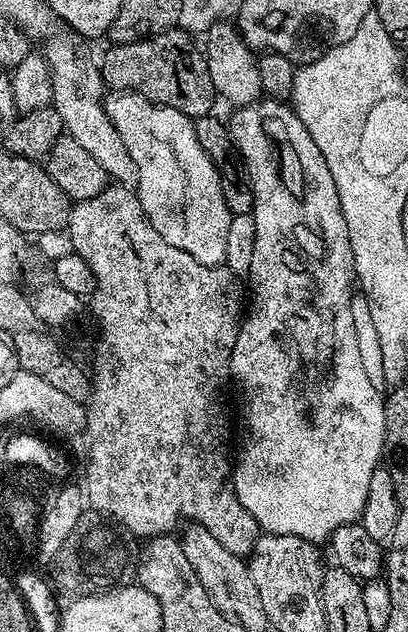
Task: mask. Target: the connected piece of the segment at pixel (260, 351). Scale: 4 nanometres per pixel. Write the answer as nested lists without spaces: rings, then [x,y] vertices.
[[[272,96],[232,111],[233,123],[227,129],[232,137],[233,145],[243,163],[243,173],[253,189],[253,219],[255,220],[255,252],[251,252],[251,268],[247,275],[249,286],[253,289],[253,303],[248,303],[247,313],[242,317],[241,327],[235,340],[235,348],[231,352],[229,372],[232,381],[237,382],[237,390],[241,393],[241,426],[245,431],[241,434],[241,451],[236,451],[235,461],[231,466],[231,481],[235,496],[239,496],[239,504],[247,508],[257,521],[258,531],[279,536],[299,536],[314,544],[328,543],[335,528],[343,528],[343,524],[351,524],[360,519],[363,508],[367,504],[367,488],[371,484],[371,476],[378,469],[381,453],[386,453],[385,445],[385,400],[382,391],[376,390],[363,372],[363,364],[359,357],[359,347],[355,341],[355,323],[351,320],[351,300],[355,293],[355,275],[353,273],[353,257],[351,256],[351,240],[347,232],[347,224],[343,220],[343,208],[339,204],[339,192],[335,188],[335,180],[331,177],[331,168],[327,168],[327,160],[323,160],[323,152],[315,140],[311,140],[311,132],[303,128],[303,120],[297,118],[292,105]]]

